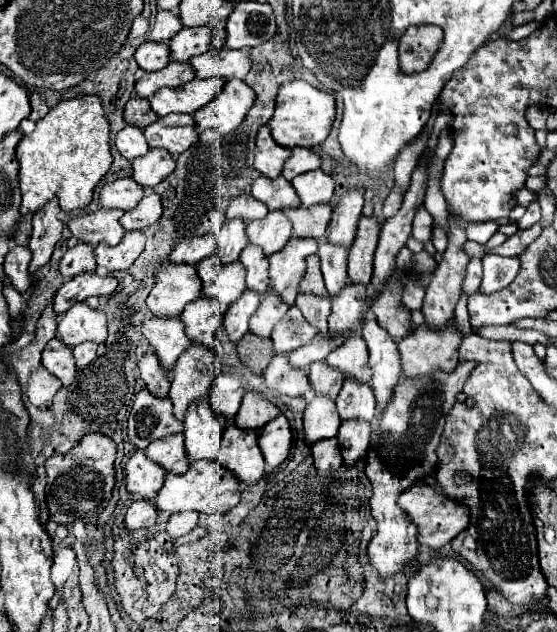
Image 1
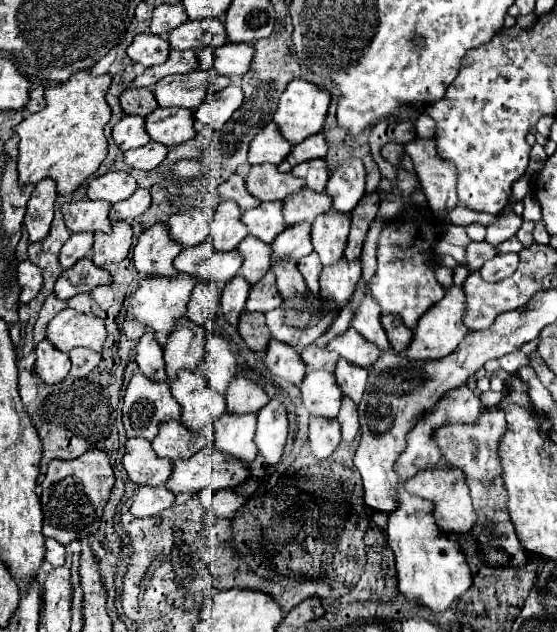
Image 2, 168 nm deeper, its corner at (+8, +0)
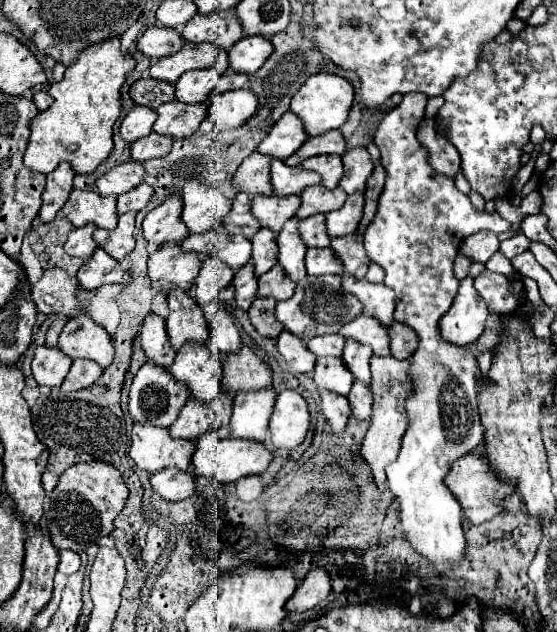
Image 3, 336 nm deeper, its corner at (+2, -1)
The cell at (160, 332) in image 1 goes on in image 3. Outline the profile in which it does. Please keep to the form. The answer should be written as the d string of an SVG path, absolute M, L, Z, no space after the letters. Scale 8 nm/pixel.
M163 245L149 257L149 277L155 289L171 291L175 287L189 291L201 269L197 253L183 253L181 245Z

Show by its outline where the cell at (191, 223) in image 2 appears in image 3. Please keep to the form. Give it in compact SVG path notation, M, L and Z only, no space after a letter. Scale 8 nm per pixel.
M197 179L185 181L183 189L183 223L191 233L205 233L217 227L231 209L231 201L213 185Z

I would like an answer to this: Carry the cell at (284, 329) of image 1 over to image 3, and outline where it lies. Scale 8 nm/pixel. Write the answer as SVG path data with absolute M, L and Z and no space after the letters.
M319 275L319 277L303 277L303 281L297 283L297 289L293 297L287 301L277 303L277 321L285 325L287 331L295 333L303 341L309 341L315 335L327 335L327 333L339 333L339 329L353 321L357 315L361 315L361 305L357 297L351 297L341 287L341 275Z

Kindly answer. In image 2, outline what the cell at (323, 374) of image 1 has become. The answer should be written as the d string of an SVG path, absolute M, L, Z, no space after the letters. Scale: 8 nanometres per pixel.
M311 344L309 348L305 348L301 352L303 362L307 364L309 370L325 370L325 372L335 372L335 364L339 360L337 352L329 352L327 348L315 348L315 344Z

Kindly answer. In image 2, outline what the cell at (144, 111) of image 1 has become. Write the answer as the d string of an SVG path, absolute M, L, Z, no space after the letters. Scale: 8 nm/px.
M131 88L131 90L125 90L121 94L121 108L123 108L123 114L131 116L149 116L149 112L153 112L157 108L157 100L153 96L151 90L147 88Z

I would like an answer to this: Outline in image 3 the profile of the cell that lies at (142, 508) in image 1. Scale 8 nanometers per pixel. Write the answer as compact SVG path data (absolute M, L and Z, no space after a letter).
M167 467L151 477L151 485L153 491L161 497L169 501L181 501L195 493L195 475L175 467Z

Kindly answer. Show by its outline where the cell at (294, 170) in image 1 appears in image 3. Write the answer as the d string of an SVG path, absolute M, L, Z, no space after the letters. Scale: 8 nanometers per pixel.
M331 131L319 137L309 137L307 143L303 143L285 163L295 167L301 165L307 157L315 157L315 155L331 155L337 153L341 155L345 151L345 139L341 135L341 131Z

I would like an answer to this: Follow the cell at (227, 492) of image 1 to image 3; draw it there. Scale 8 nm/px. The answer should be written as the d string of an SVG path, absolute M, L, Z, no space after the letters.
M203 433L203 437L199 437L195 443L197 443L197 451L195 451L193 461L191 461L193 473L197 477L217 479L221 483L231 483L231 481L237 481L237 479L247 477L247 475L263 473L269 467L269 463L273 461L273 451L269 451L259 441L243 441L237 437L219 439L215 433Z

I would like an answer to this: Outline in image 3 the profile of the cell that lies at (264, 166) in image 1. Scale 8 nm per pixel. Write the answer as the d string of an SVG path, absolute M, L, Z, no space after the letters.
M287 111L267 133L267 137L261 141L261 145L257 147L259 153L271 155L275 159L285 161L287 157L291 157L305 141L307 141L307 133L303 129L303 121L299 121L295 117L295 113Z

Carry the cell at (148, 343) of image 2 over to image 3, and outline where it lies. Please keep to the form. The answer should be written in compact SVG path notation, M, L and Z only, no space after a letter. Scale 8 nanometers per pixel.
M155 313L147 315L143 321L141 345L145 349L147 359L161 367L169 367L175 359L175 349L171 349L169 335L165 329L165 319Z

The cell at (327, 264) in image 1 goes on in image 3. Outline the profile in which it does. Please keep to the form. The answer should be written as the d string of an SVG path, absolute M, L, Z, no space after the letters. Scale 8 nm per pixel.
M353 193L347 197L345 205L337 211L327 213L327 231L331 237L341 237L353 233L363 215L363 193Z

